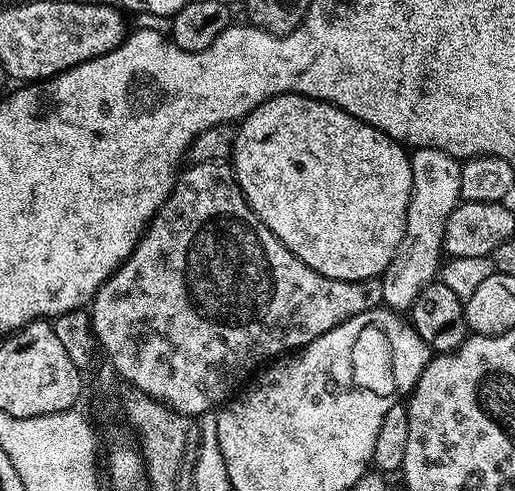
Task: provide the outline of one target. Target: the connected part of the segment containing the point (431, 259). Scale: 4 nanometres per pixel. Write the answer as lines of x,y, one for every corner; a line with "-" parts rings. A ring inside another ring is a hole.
417,148
411,153
412,193
406,214
406,230
390,266
379,277
384,304
393,310
411,309
418,294
437,279
442,267
446,218
461,203
461,161
437,148

